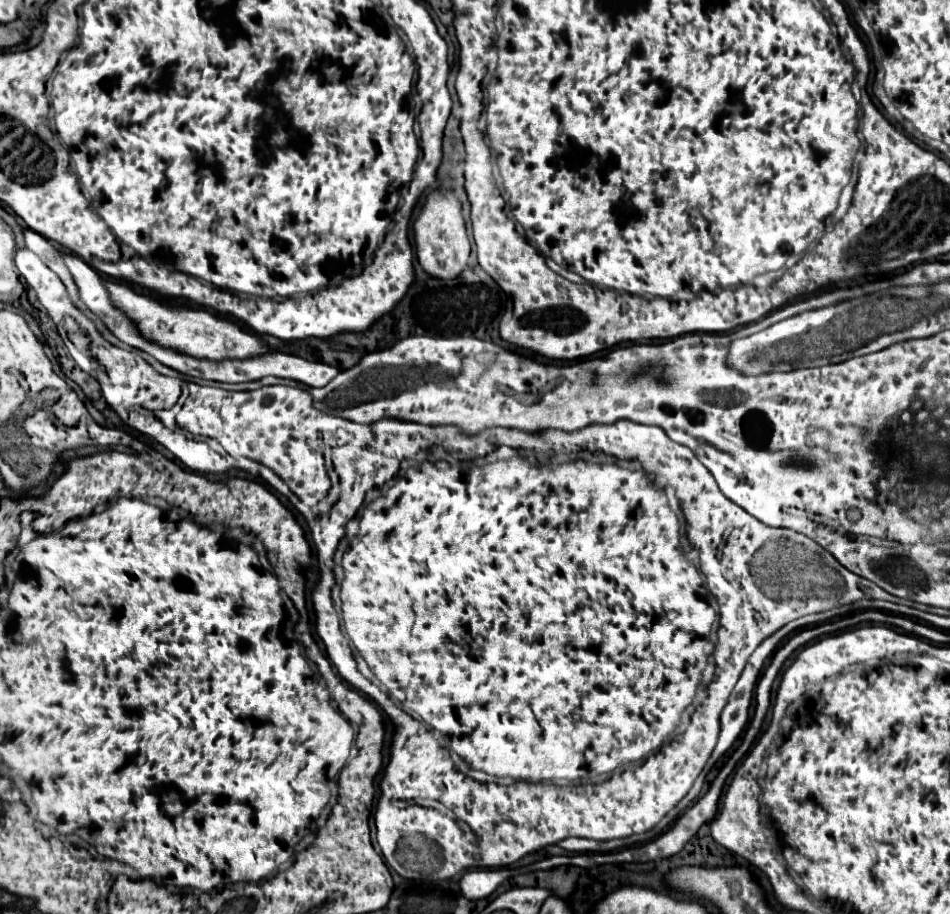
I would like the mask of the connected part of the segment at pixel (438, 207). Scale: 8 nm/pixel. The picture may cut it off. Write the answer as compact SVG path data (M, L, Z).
M440 190L428 196L426 206L414 222L414 232L418 262L430 276L450 280L466 268L470 256L470 238L466 234L466 226L460 214L460 202L450 190Z

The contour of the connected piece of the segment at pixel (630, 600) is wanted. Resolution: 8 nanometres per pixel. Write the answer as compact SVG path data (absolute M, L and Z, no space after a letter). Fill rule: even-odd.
M18 250L18 254L16 254L16 266L18 266L18 270L20 270L20 274L22 274L22 276L24 276L24 278L26 278L26 282L28 282L28 284L30 284L30 288L34 288L34 292L36 292L36 296L38 296L38 300L40 300L40 304L42 304L42 306L44 306L44 308L46 308L46 312L48 312L48 314L50 314L50 318L52 318L52 320L54 320L54 324L56 324L56 328L58 328L58 332L60 332L60 336L62 336L62 340L64 340L64 344L66 344L66 348L68 348L68 352L70 352L70 356L72 356L72 358L74 358L74 362L76 362L76 364L78 364L78 366L80 366L80 368L82 368L82 370L84 370L84 372L88 372L88 374L90 374L90 376L94 376L94 378L96 378L96 380L98 380L98 382L100 382L100 386L102 386L102 394L104 394L104 398L106 398L106 402L108 402L108 404L110 404L110 406L112 406L112 408L114 408L114 412L116 412L116 414L118 414L118 416L120 416L120 418L122 418L122 422L124 422L124 424L128 424L128 426L130 426L130 428L134 428L134 430L138 430L138 432L142 432L142 434L146 434L146 436L150 436L150 438L154 438L154 440L156 440L156 442L160 442L160 444L162 444L162 446L164 446L164 448L168 448L168 450L170 450L170 452L172 452L172 454L174 454L174 456L176 456L176 458L178 458L178 460L180 460L180 462L182 462L182 464L184 464L184 466L188 466L188 468L190 468L190 470L194 470L194 472L202 472L202 474L222 474L222 472L228 472L228 470L230 470L230 460L236 460L236 458L238 458L238 456L242 456L242 458L250 458L250 460L256 460L256 462L260 462L260 464L264 464L264 466L270 466L270 468L272 468L272 470L274 470L274 472L276 472L276 474L278 474L278 476L280 476L280 478L282 478L282 480L284 480L284 482L286 482L286 484L288 484L288 488L290 488L290 490L292 490L292 492L294 492L294 494L296 494L296 496L298 496L298 498L300 498L300 502L302 502L302 504L304 504L304 506L306 506L306 510L308 510L308 508L310 508L310 506L314 506L314 504L316 504L316 502L318 502L318 500L320 500L320 498L324 498L324 496L326 496L326 492L328 492L328 488L330 488L330 480L328 480L328 476L326 476L326 464L324 464L324 448L332 448L332 466L334 466L334 470L336 470L336 474L338 474L338 480L340 480L340 498L338 498L338 502L336 502L336 504L334 504L334 506L332 506L332 510L330 510L330 514L328 514L328 518L326 518L326 516L314 516L314 514L310 514L310 510L308 510L308 512L304 512L304 518L306 518L306 520L308 520L308 526L310 526L310 532L312 532L312 536L314 536L314 546L316 546L316 554L318 554L318 568L320 568L320 580L318 580L318 584L316 584L316 586L314 586L314 590L312 590L312 602L314 602L314 612L316 612L316 634L318 634L318 636L319 636L319 638L320 638L320 639L321 639L321 640L322 640L322 642L323 642L323 644L324 644L324 646L325 646L325 648L326 648L326 649L325 649L325 650L326 650L326 654L327 654L327 657L328 657L328 658L329 658L329 660L330 660L330 662L332 662L332 664L334 664L334 666L336 666L336 670L338 670L338 674L340 674L340 676L342 676L342 678L344 678L344 680L346 680L346 682L348 682L348 684L350 684L350 686L352 686L352 688L356 688L356 690L357 690L357 691L359 691L359 692L364 692L364 695L366 695L366 696L368 696L368 698L371 698L371 699L372 699L372 700L373 700L373 701L375 701L375 702L376 702L376 703L378 703L378 704L379 704L379 706L380 706L380 707L381 707L381 708L382 708L382 711L383 711L383 712L385 712L385 713L386 713L386 714L388 714L388 718L390 718L390 720L392 720L392 724L394 724L394 738L392 738L392 744L390 744L390 762L388 762L388 766L386 766L386 768L385 768L385 769L384 769L384 771L383 771L383 775L382 775L382 778L381 778L381 780L380 780L380 800L378 800L378 804L376 804L376 812L374 812L374 820L376 820L376 828L377 828L377 836L376 836L376 839L377 839L377 843L378 843L378 844L379 844L379 846L380 846L380 850L381 850L381 852L382 852L382 856L383 856L383 858L384 858L384 861L385 861L385 863L386 863L386 865L387 865L387 866L390 866L390 868L392 868L392 870L396 870L396 872L398 872L398 874L400 874L400 876L402 876L402 878L406 878L406 880L415 880L415 881L419 881L419 882L435 882L435 881L438 881L438 880L446 880L446 879L452 879L452 878L454 878L454 877L455 877L455 876L456 876L456 877L457 877L457 876L458 876L458 875L460 875L460 874L461 874L461 873L463 873L463 872L464 872L464 871L466 871L466 870L468 870L468 868L502 868L502 866L510 866L510 864L514 864L514 862L518 862L518 860L520 860L520 858L522 858L522 856L526 856L526 854L530 854L530 852L536 852L536 850L540 850L540 848L544 848L544 846L548 846L548 844L556 844L556 842L560 842L560 840L564 840L564 838L570 838L570 836L580 836L580 838L592 838L592 840L612 840L612 838L626 838L626 836L632 836L632 834L642 834L642 832L648 832L648 830L652 830L652 828L654 828L654 826L656 826L656 824L658 824L658 822L660 822L660 820L662 820L662 818L664 818L664 816L666 816L666 814L668 814L668 812L670 812L670 810L672 810L672 808L674 808L674 806L676 806L676 804L678 804L678 802L680 802L680 800L682 800L682 798L684 798L684 796L686 796L686 794L688 794L688 790L690 790L690 788L692 788L692 784L694 784L694 780L696 780L696 778L698 778L698 774L700 774L700 772L702 772L702 768L704 768L704 766L706 766L706 762L708 762L708 758L710 758L710 756L712 756L712 752L714 752L714 746L716 746L716 742L718 742L718 732L720 732L720 712L722 712L722 708L724 708L724 704L726 704L726 700L728 700L728 696L730 696L730 692L732 692L732 688L734 688L734 686L736 686L736 682L738 682L738 678L740 678L740 674L742 674L742 670L744 670L744 666L746 666L746 662L748 662L748 658L750 658L750 654L752 654L752 650L756 650L756 648L758 648L758 646L760 646L760 644L762 644L762 642L764 642L764 640L766 640L766 638L768 638L768 636L772 636L772 634L774 634L774 632L776 632L776 630L780 630L780 628L782 628L782 626L786 626L786 624L788 624L788 622L792 622L792 620L796 620L796 618L800 618L800 617L802 617L802 616L808 616L808 615L809 615L809 614L814 614L814 613L819 613L819 612L824 612L824 610L832 610L832 608L838 608L838 606L844 606L844 604L854 604L854 602L858 602L858 600L864 600L864 598L868 598L868 600L872 600L872 598L878 598L878 600L890 600L890 602L898 602L898 604L902 604L902 600L900 600L900 598L896 598L896 596L890 596L890 594L888 594L888 592L884 592L884 590L882 590L882 588L880 588L880 586L876 586L876 584L874 584L874 582L870 582L870 580L866 580L866 578L862 578L862 576L858 576L858 574L854 574L854 572L850 572L850 570L846 570L846 568L844 568L844 566L842 566L842 564L838 564L838 562L836 562L836 560L830 560L830 562L828 562L828 556L824 556L824 560L822 560L822 564L820 564L820 568L818 568L818 554L820 554L820 552L822 552L822 550L824 550L824 548L820 548L820 546L818 546L818 544L816 544L816 542L814 542L814 540L810 540L810 538L808 538L808 536L804 536L804 534L798 534L798 532L794 532L794 530L786 530L786 528L768 528L768 526L766 526L766 524L762 524L762 522L758 522L758 520L756 520L756 518L754 518L754 516L750 516L750 514L748 514L748 512L746 512L746 510L742 510L742 508L740 508L740 506L736 506L736 504L734 504L734 502L732 502L732 500L728 500L728 498L724 498L724 494L720 494L720 488L718 488L718 486L716 486L716 480L714 480L714 478L712 478L712 474L708 474L708 468L706 468L706 466L704 466L704 464L702 464L702 462L700 462L700 460L698 460L698 458L696 458L696 456L695 456L695 454L694 454L694 453L693 453L693 452L692 452L692 451L691 451L691 450L690 450L690 449L689 449L689 448L688 448L688 447L686 447L686 446L683 446L683 445L680 445L680 444L678 444L678 443L676 443L676 442L672 442L672 440L670 440L670 438L668 438L668 436L666 436L666 432L664 432L664 430L662 430L662 428L660 428L660 426L646 426L646 424L638 424L638 422L630 422L630 420L618 420L618 422L612 422L612 424L592 424L592 425L589 425L589 426L587 426L587 427L585 427L585 428L583 428L583 429L580 429L580 430L578 430L578 431L575 431L575 432L570 432L570 433L566 433L566 432L563 432L563 431L560 431L560 434L558 434L558 436L540 436L540 432L532 432L532 434L530 434L530 432L524 432L524 430L514 430L514 428L500 428L500 426L496 426L496 428L486 428L486 430L482 430L482 432L478 432L478 434L474 434L474 436L466 436L466 434L462 434L462 432L460 432L460 428L458 428L458 426L450 426L450 424L446 424L446 426L426 426L426 424L418 424L418 422L410 422L410 420L400 420L400 418L382 418L382 420L378 420L378 422L374 422L374 424L358 424L358 422L352 422L352 420L346 420L346 418L340 418L340 416L328 416L328 414L324 414L324 412L318 412L318 410L316 410L316 408L314 408L314 406L312 406L312 396L310 396L310 394L308 394L308 392L304 392L304 390L302 390L302 388L294 388L294 386L284 386L284 384L276 384L276 386L262 386L262 388L258 388L258 390L252 390L252 392L228 392L228 390L222 390L222 388L210 388L210 386L194 386L194 384L190 384L190 396L188 396L188 400L186 400L186 404L184 404L184 406L182 406L182 412L176 412L176 414L174 414L174 418L172 418L172 420L174 420L174 422L162 422L162 420L164 420L164 418L160 418L160 414L164 414L164 412L166 412L166 410L170 410L170 408L172 408L172 406L174 406L174 404L176 404L176 402L178 402L178 398L180 398L180 394L182 394L182 386L184 386L184 380L180 380L180 378L170 378L170 376L162 376L162 374L158 374L158 372L156 372L156 370L154 370L154 368L152 368L152 366L150 366L150 364L148 364L148 362L146 362L146 360L144 360L144 358L142 358L142 356L138 356L138 354L134 354L134 352L130 352L130 350L122 350L122 348L118 348L118 346L112 346L112 344L110 344L110 342L108 342L108 340L104 340L104 338L102 338L102 334L100 334L100 332L98 332L98 328L96 328L96 324L94 324L94 322L92 322L92 320L90 320L90 318L88 318L88 316L86 316L86 314L84 314L84 312L80 312L80 310L78 310L78 308L76 308L76 306L74 306L74 304L72 304L72 300L70 300L70 298L68 298L68 292L66 292L66 286L64 286L64 284L62 284L62 280L60 280L60 278L58 278L58 274L54 274L54 272L52 272L52 270L50 270L50 268L48 268L48 266L46 266L46 264L44 264L44 262L42 262L42 260L40 260L40 258L38 258L38 256L36 256L36 254L34 254L34 252L30 252L30 250ZM432 444L442 444L442 446L444 446L444 448L446 448L446 450L450 450L450 452L456 452L456 454L458 454L458 456L460 456L460 458L464 458L464 460L472 460L472 458L474 458L474 456L486 456L486 454L490 454L490 452L492 452L492 450L496 450L496 451L495 451L495 452L496 452L496 453L495 453L495 454L496 454L496 456L497 456L497 457L496 457L496 458L495 458L495 460L494 460L494 461L493 461L493 462L489 462L489 463L487 463L487 464L486 464L486 466L476 466L476 464L472 464L472 462L464 462L464 464L450 464L450 462L446 462L446 460L438 460L438 462L422 462L422 464L416 464L416 462L415 462L415 460L413 460L413 459L405 459L405 460L403 460L403 465L404 465L404 467L405 467L405 468L406 468L406 467L408 467L408 470L406 470L406 474L404 474L404 476L400 476L400 478L398 478L398 480L396 480L396 484L394 484L394 486L393 486L393 481L390 481L390 482L388 482L388 483L386 483L386 484L385 484L385 485L384 485L384 487L383 487L383 488L382 488L382 489L376 489L376 488L374 488L374 489L371 489L371 490L370 490L370 488L372 488L372 486L382 486L382 484L384 484L384 482L386 482L386 480L390 480L390 478L392 478L392 476L394 476L394 474L396 474L396 472L398 472L398 466L400 466L400 462L402 462L402 458L412 458L412 456L416 456L416 454L418 454L418 450L422 450L422 448L428 448L428 446L432 446ZM508 446L514 446L514 448L530 448L530 450L534 450L534 452L535 452L535 459L536 459L536 460L530 460L530 458L528 458L528 456L524 456L524 454L517 454L517 453L518 453L518 450L516 450L516 449L514 449L514 452L511 452L511 451L510 451L510 449L509 449L509 450L508 450ZM583 452L606 452L606 454L607 454L607 455L609 455L609 456L612 456L612 457L614 457L614 458L616 458L616 462L614 462L614 464L610 464L610 468L606 468L606 466L602 466L602 464L596 464L596 462L590 462L590 460L582 460L582 458L579 458L579 456L580 456L580 454L581 454L581 453L583 453ZM644 470L648 470L648 474L652 474L652 476L654 476L654 480L658 480L658 482L660 482L660 484L662 484L662 486L666 486L666 484L670 484L670 486L674 486L674 488L676 488L676 495L675 495L675 490L674 490L674 489L671 489L671 488L668 488L668 487L666 487L666 488L662 488L662 486L660 486L660 484L658 484L658 482L654 482L654 480L652 480L652 478L650 478L650 476L648 476L648 474L646 474L646 472L642 472L642 471L644 471ZM362 500L364 500L364 504L368 504L368 503L370 503L370 504L368 504L368 506L366 506L366 510L364 510L364 514L362 514L362 522L360 522L360 532L358 532L358 531L359 531L359 520L360 520L360 514L358 514L358 515L356 515L356 516L355 516L355 517L354 517L354 518L352 518L352 516L354 516L354 514L356 514L356 510L358 510L358 508L360 508L360 504L362 504ZM680 504L682 504L682 512L684 512L684 518L686 518L686 523L685 523L685 520L684 520L684 518L683 518L683 519L682 519L682 520L678 520L678 516L676 516L676 514L674 514L674 512L675 512L675 513L677 513L677 514L680 514L680 513L681 513L681 508L680 508ZM686 524L688 524L688 538L690 538L690 542L692 542L692 546L694 546L694 548L696 548L696 550L700 550L700 561L699 561L699 552L698 552L698 551L696 551L696 550L695 550L695 549L694 549L694 548L691 548L691 546L690 546L690 545L689 545L689 544L690 544L690 543L682 543L682 540L680 540L680 535L681 535L681 537L682 537L682 538L684 538L684 537L685 537L685 536L686 536ZM710 599L716 599L716 601L717 601L717 608L712 608L712 606L710 606L710 604L708 604L708 602L710 602ZM716 621L719 621L719 622L720 622L720 630L718 630L718 644L716 644L716 648L714 648L714 644L712 644L712 642L713 642L713 643L716 643L716 642L717 642L717 635L716 635L716 634L711 634L711 635L710 635L710 632L712 632L712 626L713 626L713 624L714 624L714 622L716 622ZM712 650L714 650L714 662L716 662L716 678L714 678L714 682L712 682L712 684L710 684L710 694L708 694L708 689L707 689L707 687L708 687L708 685L709 685L709 683L710 683L710 682L711 682L711 681L705 681L705 679L704 679L704 677L703 677L703 674L702 674L702 672L704 672L704 668L706 668L706 664L708 664L708 656L710 656L710 654L712 654ZM422 720L424 720L424 722L426 722L426 724L428 724L428 726L434 726L434 728L438 728L438 732L440 732L440 734L442 734L442 736L444 736L444 742L446 742L446 746L448 746L448 748L450 748L450 750L454 750L454 752L456 752L456 754L458 754L458 756L460 756L460 758L462 758L462 760L464 760L464 762L466 762L466 764L468 764L468 766L470 766L470 768L472 768L472 770L482 770L482 772L486 772L486 774L490 774L490 776L496 776L496 778L501 778L501 779L498 779L498 783L499 783L499 784L496 784L496 782L476 782L476 780L472 780L472 778L468 778L468 776L464 776L464 774L460 774L460 772L458 772L458 770L456 770L456 768L454 768L454 764L452 764L452 760L450 760L450 752L448 752L448 750L446 750L446 748L442 748L442 746L440 746L440 744L438 744L438 742L436 742L436 740L434 740L434 736L432 736L432 732L430 732L430 730L428 730L428 728L426 728L426 724L425 724L425 723L424 723L424 722L423 722L423 721L422 721ZM414 750L416 750L416 752L418 752L418 760L420 760L420 762L418 762L418 766L412 766L412 756L414 756ZM624 766L636 766L636 768L630 768L630 770L626 770L626 772L622 772L622 774L616 774L616 772L618 772L618 770L620 770L620 768L624 768ZM606 774L612 774L612 776L610 776L610 778L604 778L604 780L598 780L598 782L592 782L592 784L584 784L584 786L576 786L576 788L572 788L572 786L556 786L556 784L551 784L551 783L547 783L547 782L546 782L546 780L570 780L570 782L580 782L580 784L582 784L582 782L586 782L586 780L588 780L588 778L590 778L590 780L592 780L592 778L602 778L602 776L606 776Z

